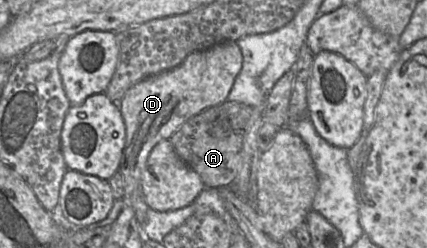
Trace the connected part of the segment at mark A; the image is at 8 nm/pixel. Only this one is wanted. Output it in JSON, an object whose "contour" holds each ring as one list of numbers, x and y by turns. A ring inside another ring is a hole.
{"contour":[[226,100,224,103,208,108,186,121,170,138,178,156,201,177,206,187,229,186,236,179,241,164,243,137,253,107,246,104],[218,118,228,118,232,127,231,134,226,138,216,138,210,133,210,124]]}

